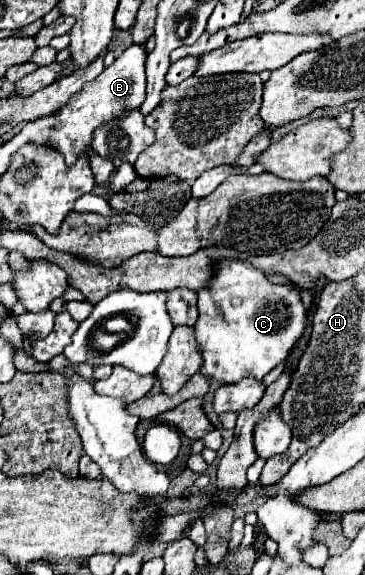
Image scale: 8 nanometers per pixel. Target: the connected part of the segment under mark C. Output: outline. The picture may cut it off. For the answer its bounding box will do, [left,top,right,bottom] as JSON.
[195,259,307,385]

